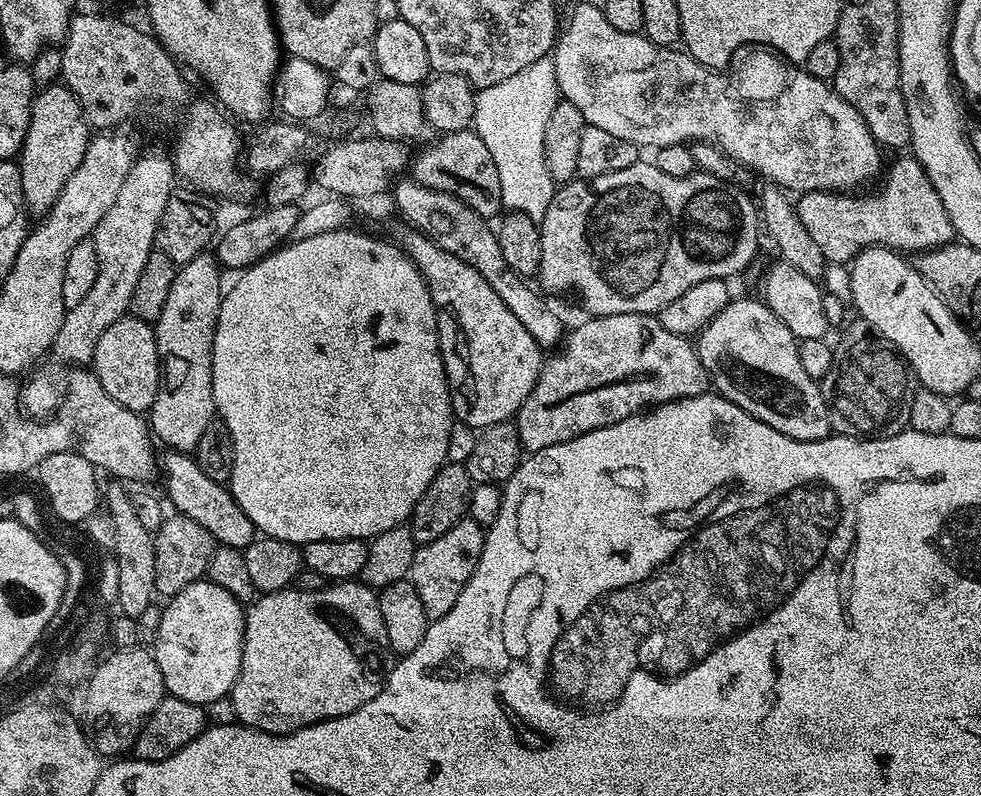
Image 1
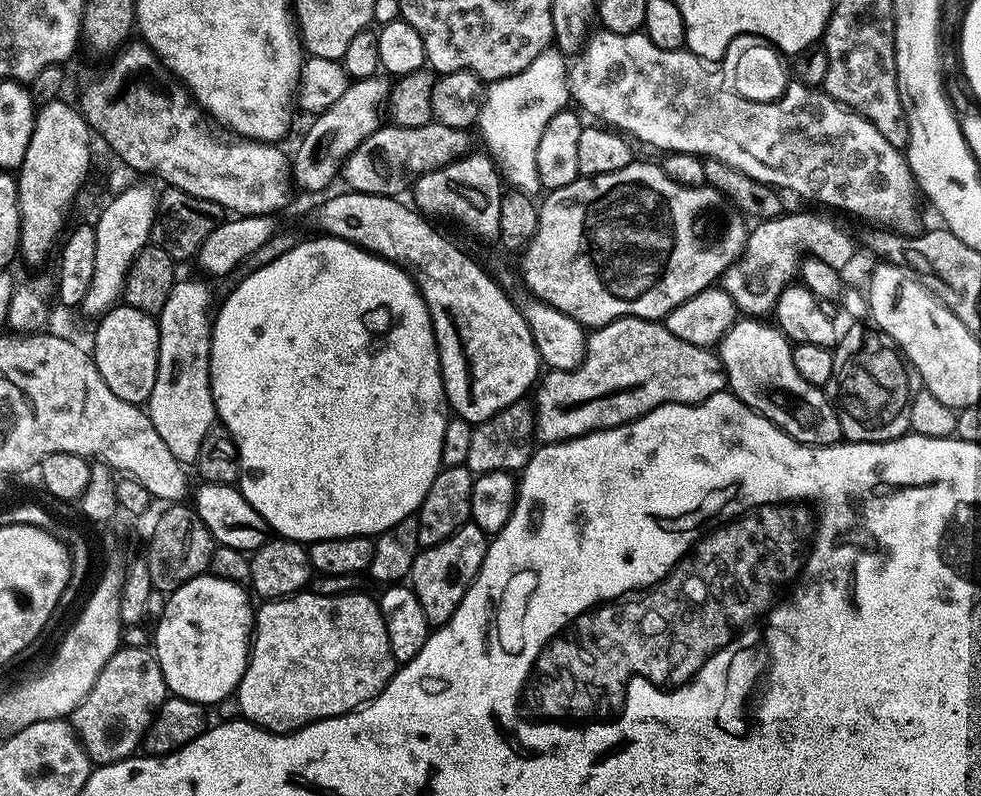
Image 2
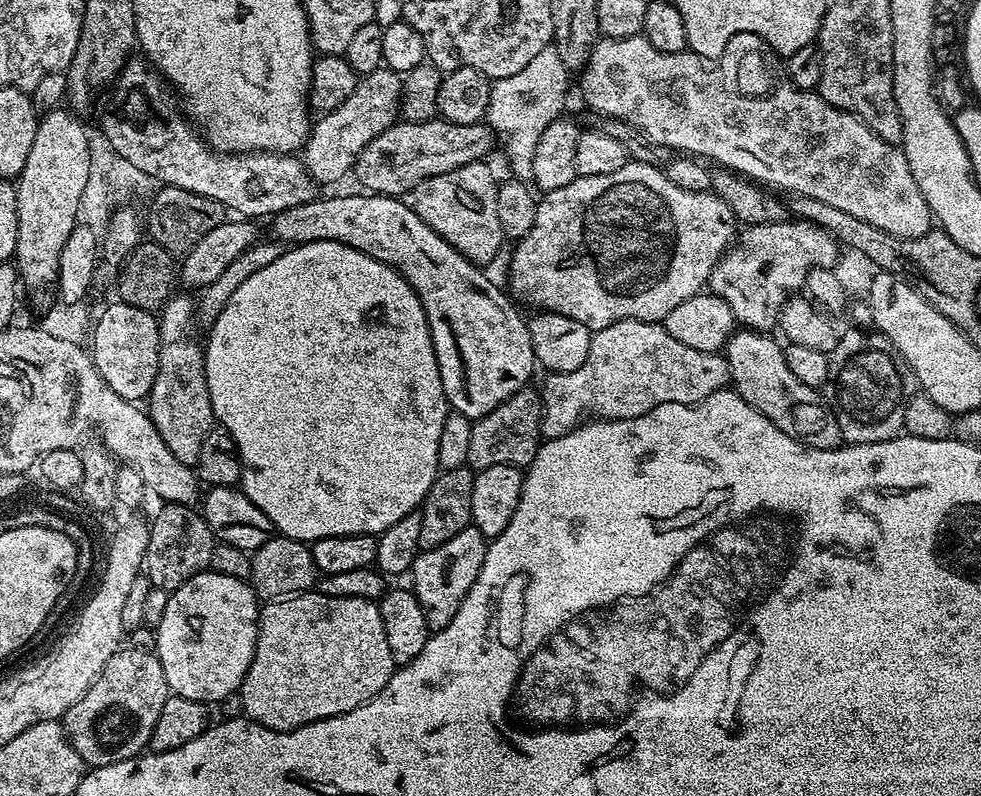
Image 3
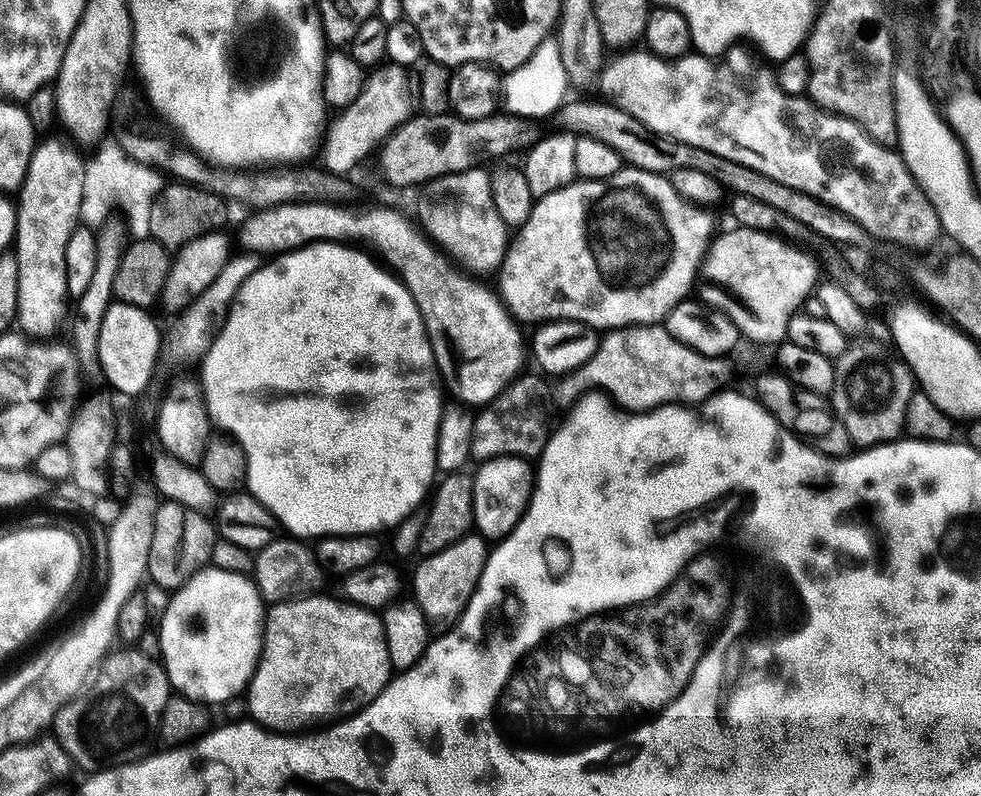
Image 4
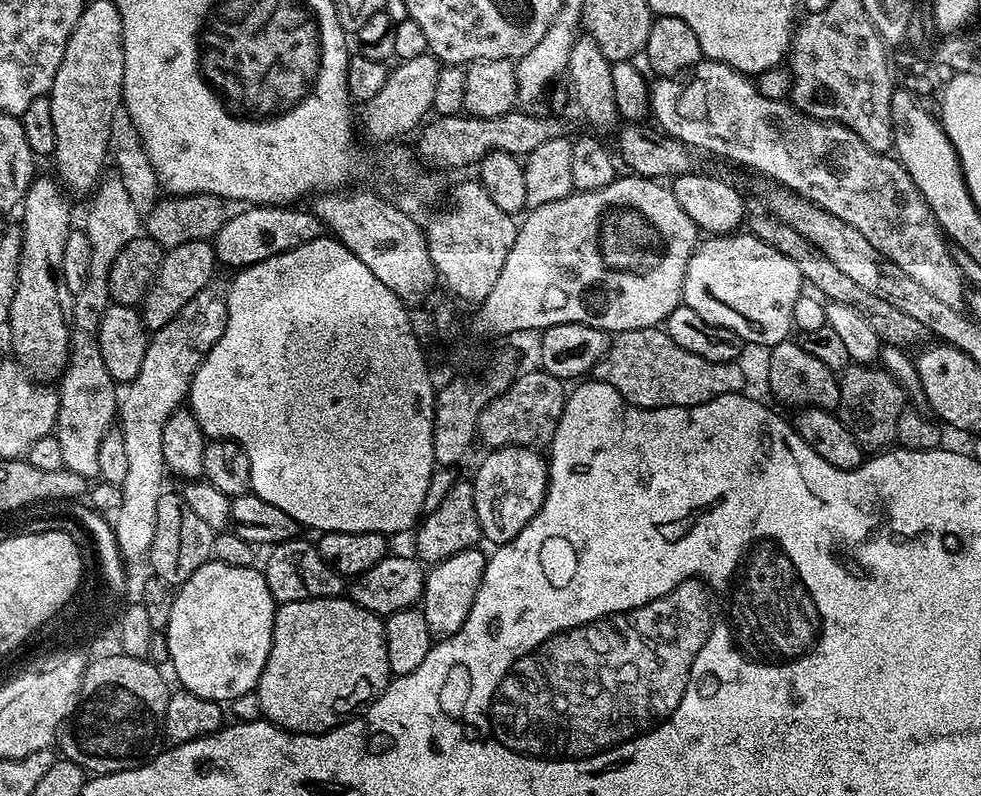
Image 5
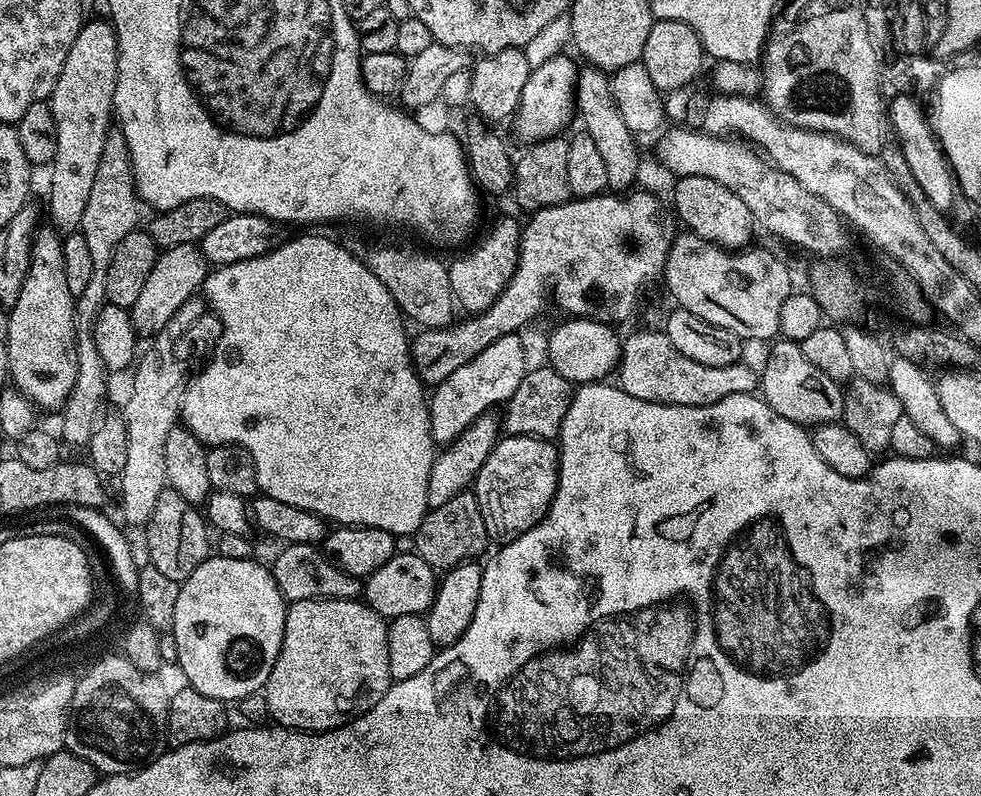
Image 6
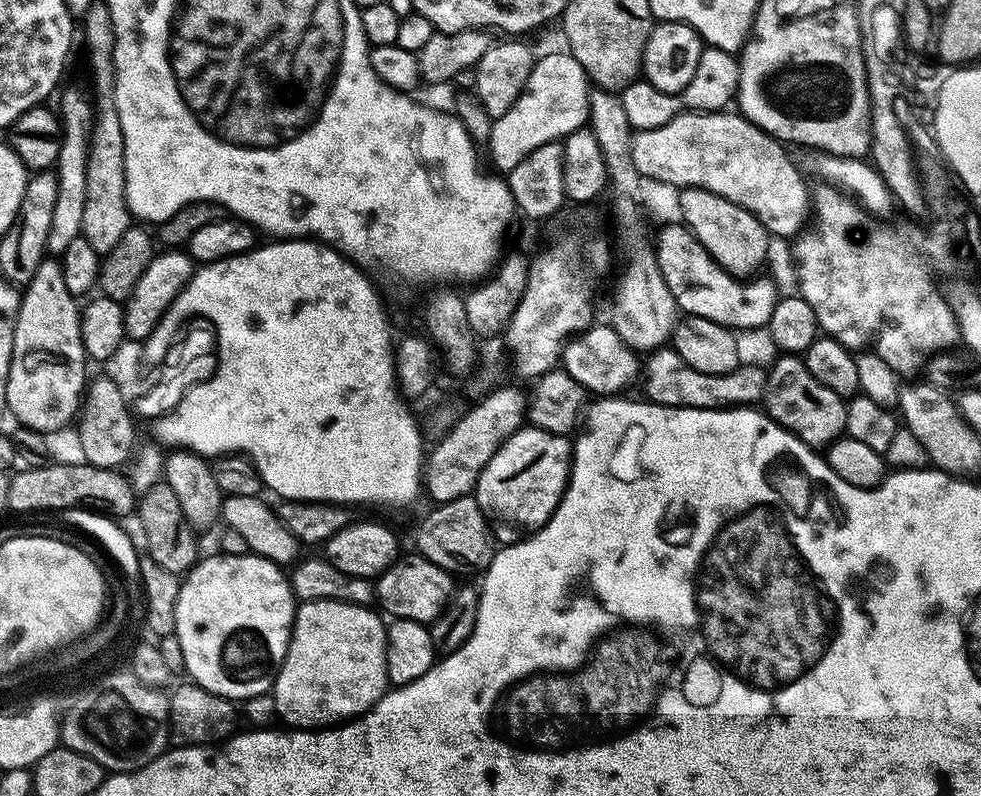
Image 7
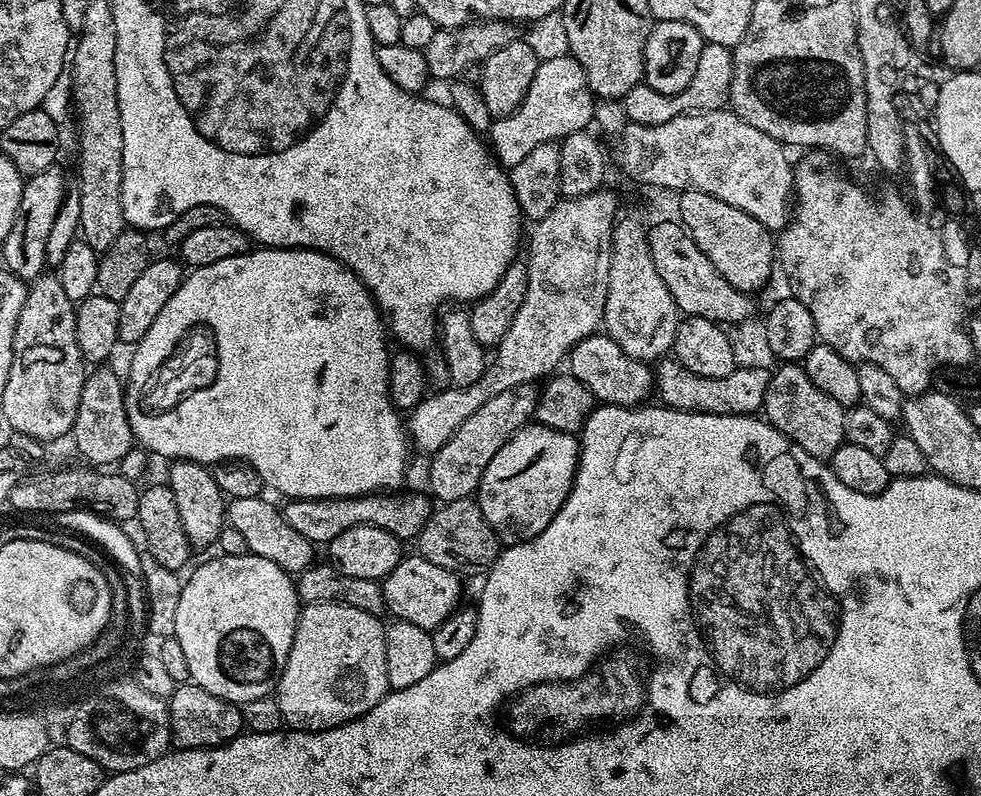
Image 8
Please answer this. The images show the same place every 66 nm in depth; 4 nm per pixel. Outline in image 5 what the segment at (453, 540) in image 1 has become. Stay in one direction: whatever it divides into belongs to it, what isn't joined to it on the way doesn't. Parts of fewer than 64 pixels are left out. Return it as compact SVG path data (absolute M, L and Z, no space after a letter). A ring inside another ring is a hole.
M477 546L470 550L462 550L462 554L450 554L450 558L427 569L424 577L422 611L426 618L426 626L430 626L433 641L450 638L458 634L462 626L466 626L466 618L470 618L474 598L478 598L478 590L482 586L482 578L488 565L488 556L482 549L483 547Z

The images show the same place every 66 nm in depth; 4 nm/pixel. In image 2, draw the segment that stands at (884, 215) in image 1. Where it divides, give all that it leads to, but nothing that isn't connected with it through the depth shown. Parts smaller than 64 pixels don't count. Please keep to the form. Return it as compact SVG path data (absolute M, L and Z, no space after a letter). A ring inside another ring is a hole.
M796 212L793 216L781 214L775 218L761 219L759 223L757 228L753 227L749 231L740 259L729 266L722 277L722 287L730 294L737 309L752 318L763 317L775 309L781 288L797 275L796 254L800 247L808 248L804 250L822 258L822 262L827 262L837 270L844 270L856 252L851 234L838 221L819 216L816 212Z

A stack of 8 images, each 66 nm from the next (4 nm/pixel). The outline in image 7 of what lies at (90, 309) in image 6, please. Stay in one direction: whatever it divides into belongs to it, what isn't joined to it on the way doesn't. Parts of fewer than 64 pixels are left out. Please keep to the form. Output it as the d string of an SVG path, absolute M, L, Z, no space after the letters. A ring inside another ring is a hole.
M93 2L90 10L84 13L82 23L84 23L84 40L88 43L88 60L92 63L92 84L96 87L92 138L88 144L88 162L86 164L86 207L82 213L82 235L86 238L86 242L90 242L90 246L94 246L96 252L103 254L114 250L114 246L118 246L122 234L126 234L126 230L133 227L134 217L126 202L126 142L122 138L122 122L118 122L118 110L114 98L116 71L112 55L116 39L110 10L102 2Z

